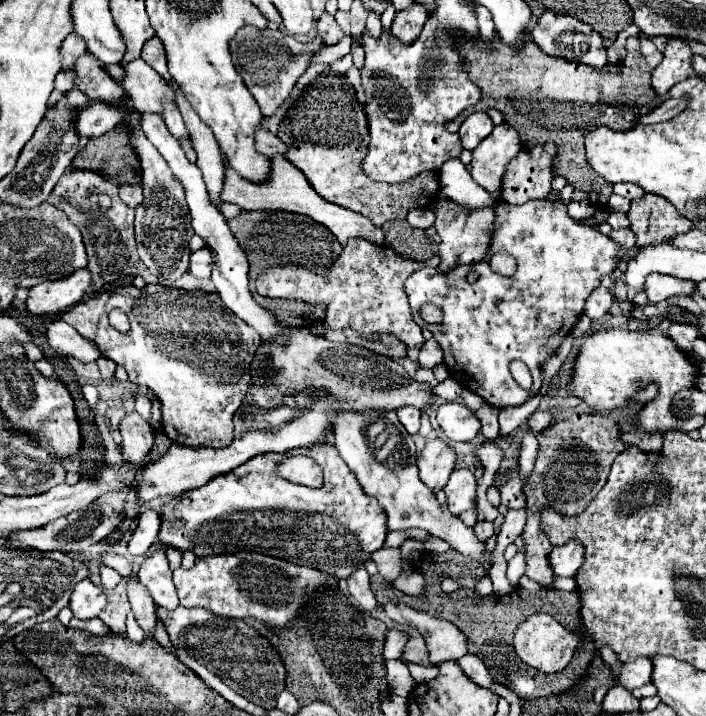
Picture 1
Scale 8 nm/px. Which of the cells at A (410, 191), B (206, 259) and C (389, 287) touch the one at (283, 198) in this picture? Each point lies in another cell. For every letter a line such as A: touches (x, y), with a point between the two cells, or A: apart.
A: touches (324, 197)
B: apart
C: touches (364, 239)

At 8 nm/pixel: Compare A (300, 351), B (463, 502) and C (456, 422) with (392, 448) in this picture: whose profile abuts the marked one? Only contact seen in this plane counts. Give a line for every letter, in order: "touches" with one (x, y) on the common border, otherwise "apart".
A: touches (357, 411)
B: touches (452, 512)
C: apart

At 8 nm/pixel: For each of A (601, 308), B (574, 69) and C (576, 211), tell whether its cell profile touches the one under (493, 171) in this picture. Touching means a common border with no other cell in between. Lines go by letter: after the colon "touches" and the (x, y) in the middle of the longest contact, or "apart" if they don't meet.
A: apart
B: touches (516, 131)
C: apart

